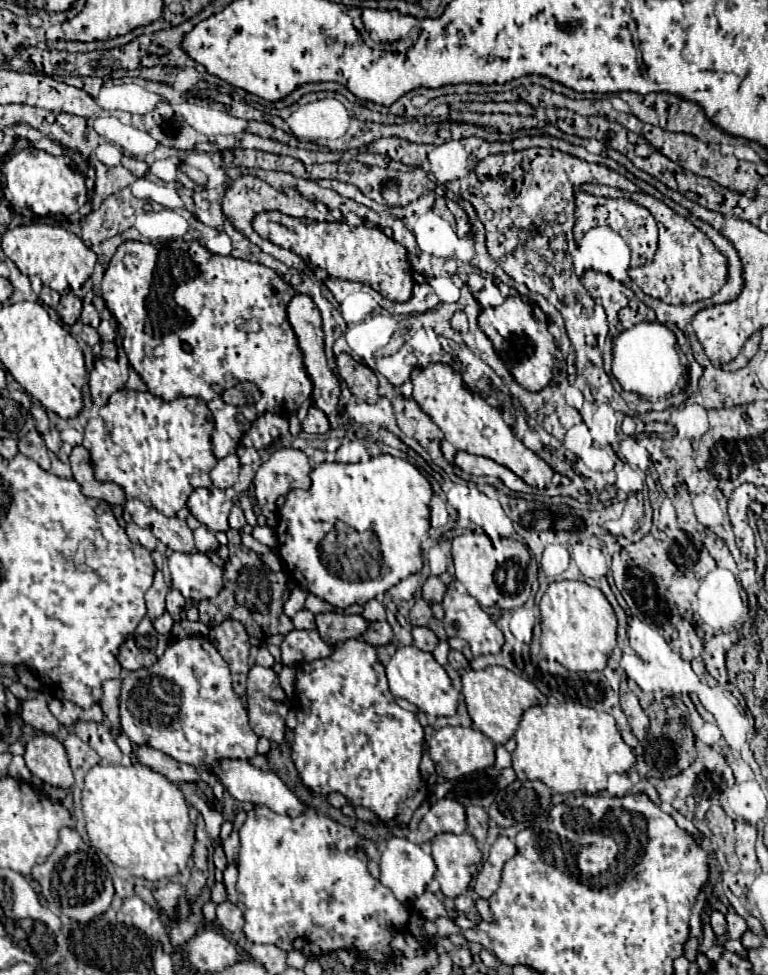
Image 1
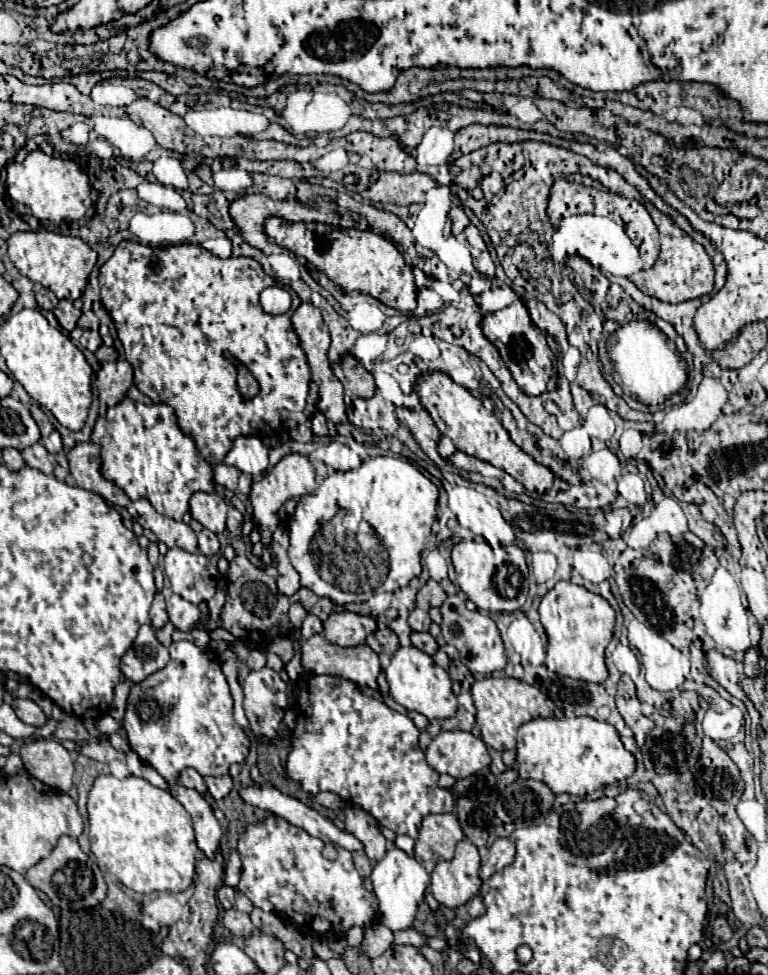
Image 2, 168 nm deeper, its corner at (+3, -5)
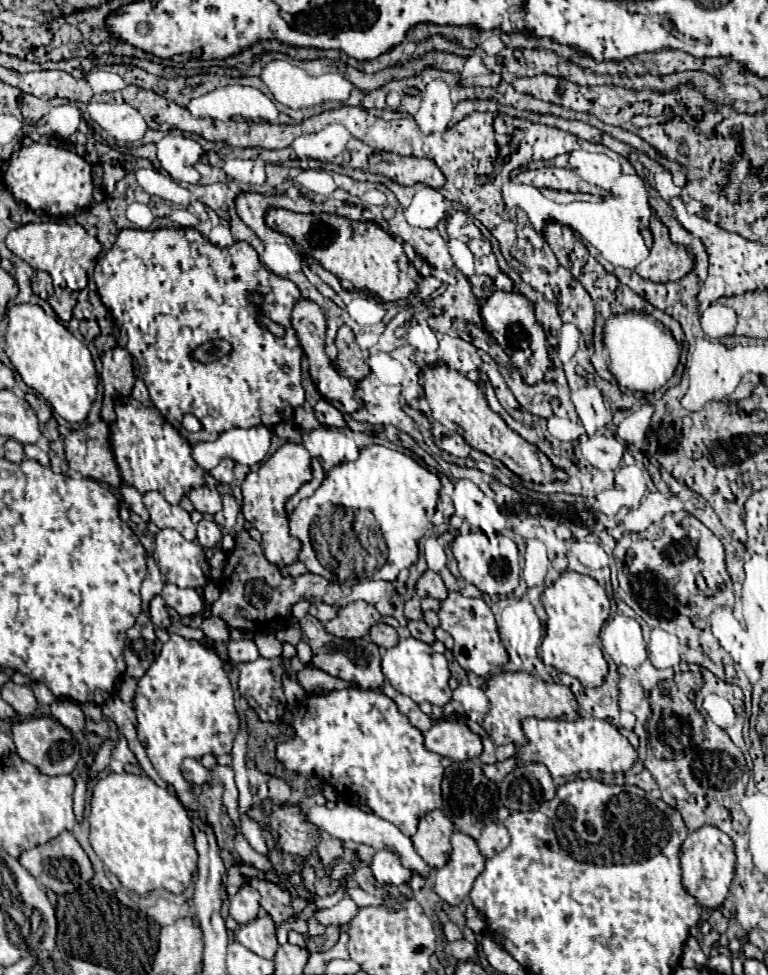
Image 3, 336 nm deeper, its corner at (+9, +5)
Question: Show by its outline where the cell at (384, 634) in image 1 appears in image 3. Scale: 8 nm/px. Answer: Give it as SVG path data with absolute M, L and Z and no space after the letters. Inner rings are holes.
M376 623L372 629L370 629L370 639L380 645L380 647L394 647L398 643L398 635L396 635L396 629L386 625L386 623Z

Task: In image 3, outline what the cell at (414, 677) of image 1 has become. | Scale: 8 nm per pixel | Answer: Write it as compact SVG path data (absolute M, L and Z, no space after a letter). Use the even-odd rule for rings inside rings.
M414 637L400 639L398 645L390 647L384 657L382 657L382 673L390 681L394 689L410 697L414 703L428 701L432 705L444 707L452 699L452 689L448 687L450 671L448 671L448 661L444 655L436 653L428 643L418 641Z

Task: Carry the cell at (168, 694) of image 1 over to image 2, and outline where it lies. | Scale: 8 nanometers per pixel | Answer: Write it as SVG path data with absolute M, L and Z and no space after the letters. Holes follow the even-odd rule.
M178 641L170 645L170 661L164 669L148 675L142 683L132 685L124 715L132 751L168 781L168 793L190 813L196 843L208 859L214 859L218 851L222 827L206 799L194 789L176 787L176 779L188 767L194 767L206 777L226 775L232 763L244 763L250 741L234 721L232 707L232 695L218 655L212 649L200 649L190 641Z

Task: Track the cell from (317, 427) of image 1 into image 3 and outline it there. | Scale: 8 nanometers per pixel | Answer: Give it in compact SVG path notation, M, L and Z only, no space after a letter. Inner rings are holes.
M320 399L314 405L314 415L320 421L320 425L326 425L326 427L344 427L342 413L334 405L330 405L326 399Z

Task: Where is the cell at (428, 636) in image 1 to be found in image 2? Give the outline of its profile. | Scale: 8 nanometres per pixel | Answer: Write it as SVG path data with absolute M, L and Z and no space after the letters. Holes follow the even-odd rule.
M412 633L412 645L428 655L434 655L438 651L438 643L430 633Z

